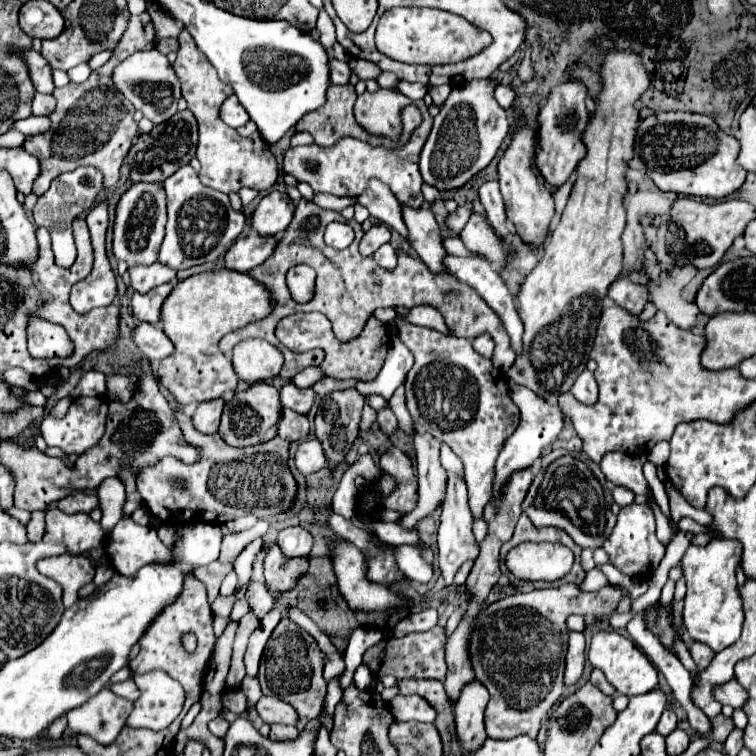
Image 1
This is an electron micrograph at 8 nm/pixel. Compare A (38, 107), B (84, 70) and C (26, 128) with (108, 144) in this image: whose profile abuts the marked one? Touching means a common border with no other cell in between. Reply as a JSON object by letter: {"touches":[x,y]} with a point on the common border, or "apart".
{"A":{"touches":[55,104]},"B":{"touches":[82,81]},"C":{"touches":[43,130]}}

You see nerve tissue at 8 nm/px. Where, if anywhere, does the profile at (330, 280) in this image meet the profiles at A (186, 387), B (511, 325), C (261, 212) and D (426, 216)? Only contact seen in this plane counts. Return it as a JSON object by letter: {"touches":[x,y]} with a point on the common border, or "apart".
{"A":{"touches":[251,322]},"B":{"touches":[487,305]},"C":{"touches":[290,221]},"D":{"touches":[429,268]}}

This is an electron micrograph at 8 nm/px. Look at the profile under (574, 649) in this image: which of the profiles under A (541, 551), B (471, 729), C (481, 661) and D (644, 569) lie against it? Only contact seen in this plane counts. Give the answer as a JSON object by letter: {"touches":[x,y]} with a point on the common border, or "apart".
{"A":"apart","B":"apart","C":{"touches":[564,660]},"D":"apart"}

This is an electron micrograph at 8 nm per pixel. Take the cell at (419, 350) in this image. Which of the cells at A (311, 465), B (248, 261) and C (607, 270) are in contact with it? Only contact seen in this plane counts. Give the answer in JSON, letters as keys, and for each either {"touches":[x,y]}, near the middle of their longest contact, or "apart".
{"A":"apart","B":"apart","C":{"touches":[506,379]}}

